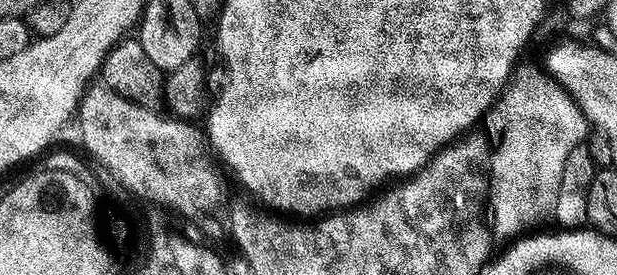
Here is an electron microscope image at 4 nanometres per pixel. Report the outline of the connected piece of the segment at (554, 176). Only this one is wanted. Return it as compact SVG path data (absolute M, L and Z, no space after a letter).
M526 62L516 64L501 97L504 112L503 138L496 150L494 147L489 160L489 208L493 213L493 232L496 237L522 237L538 229L535 228L538 224L554 217L557 194L561 190L561 174L565 174L565 162L572 160L576 155L575 147L589 133L587 120L575 105L575 99L540 65L539 68Z

